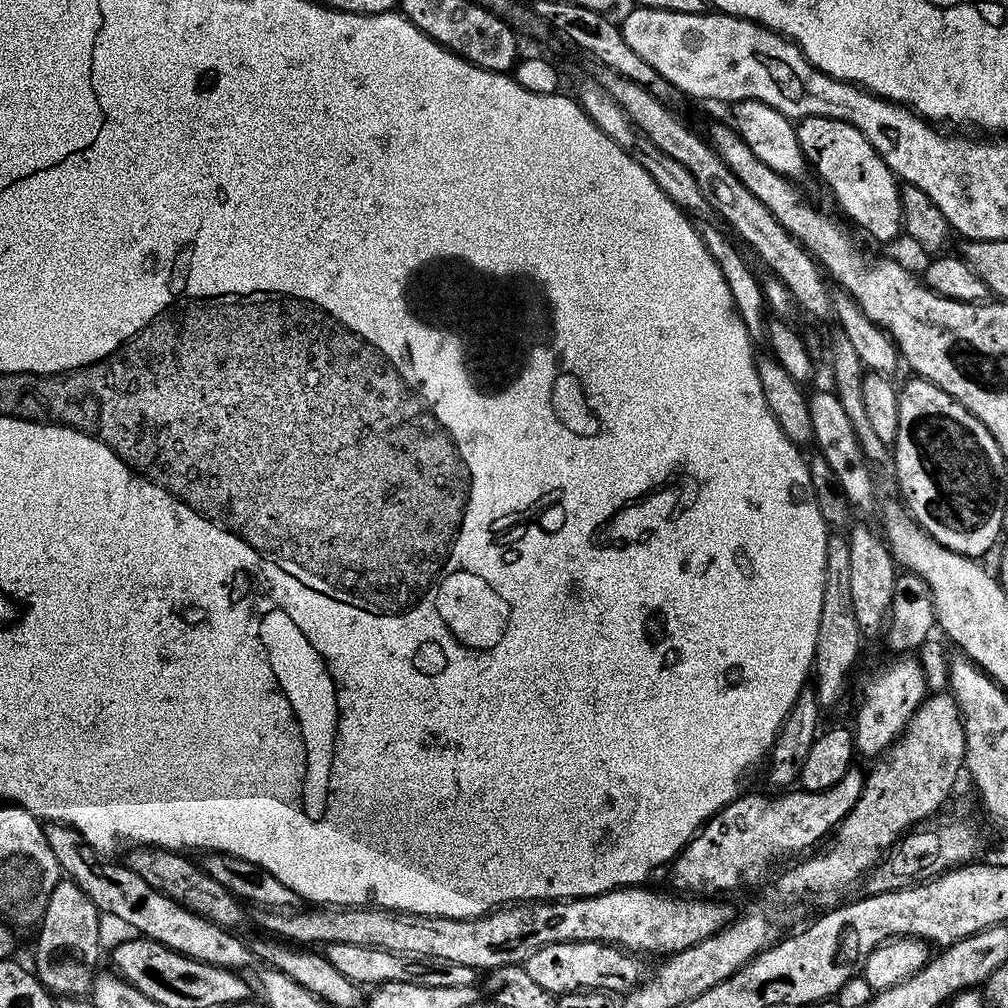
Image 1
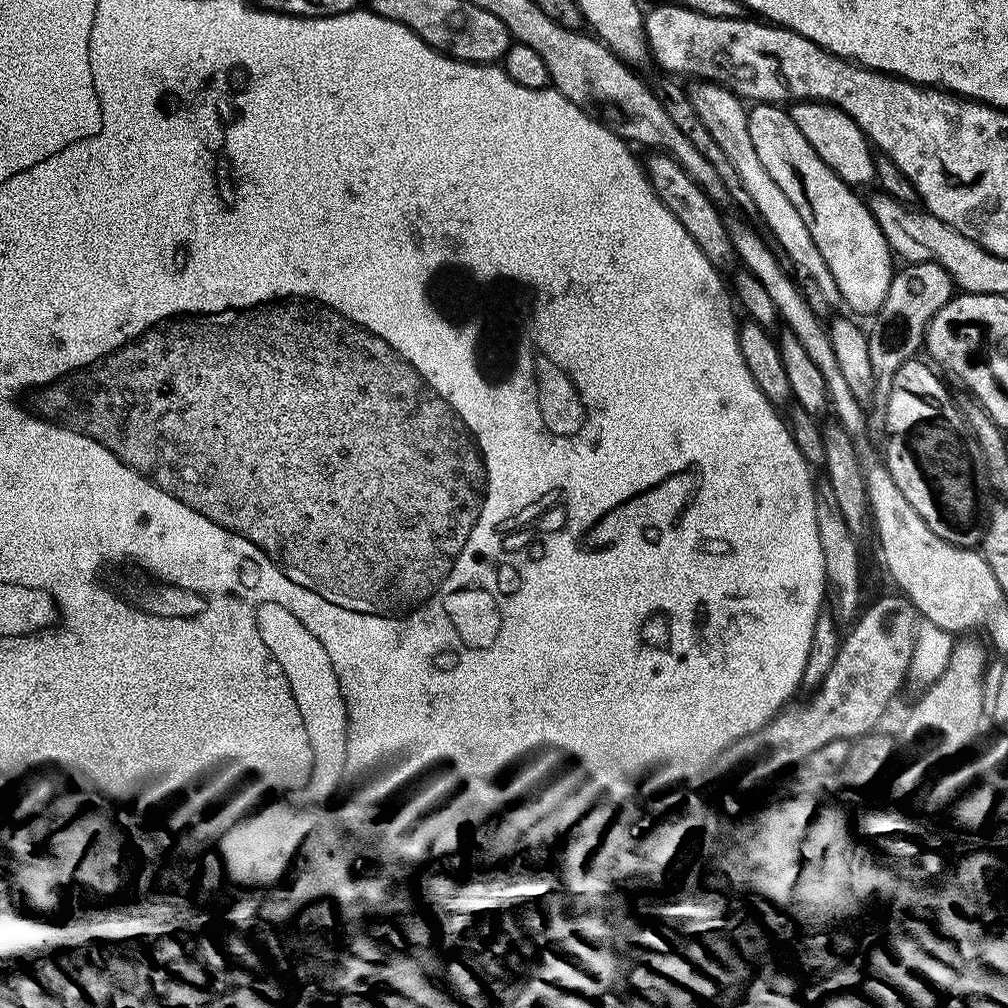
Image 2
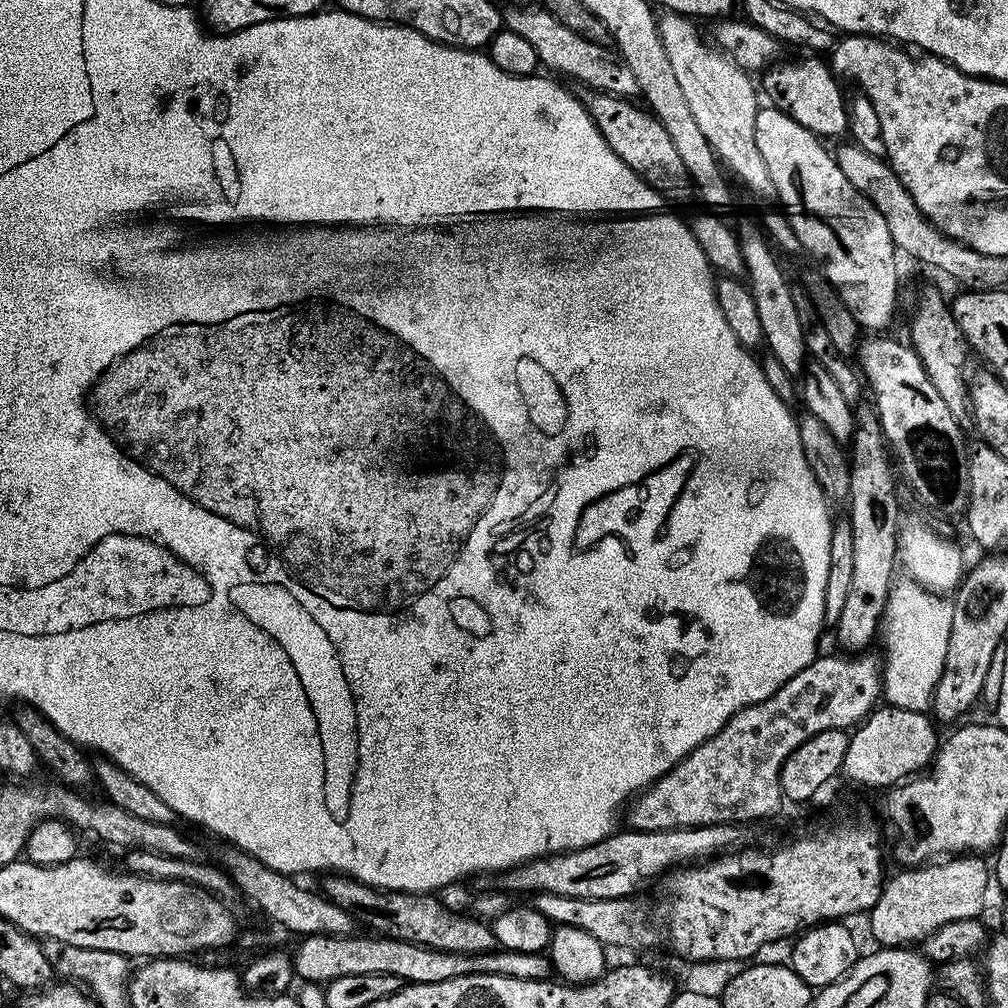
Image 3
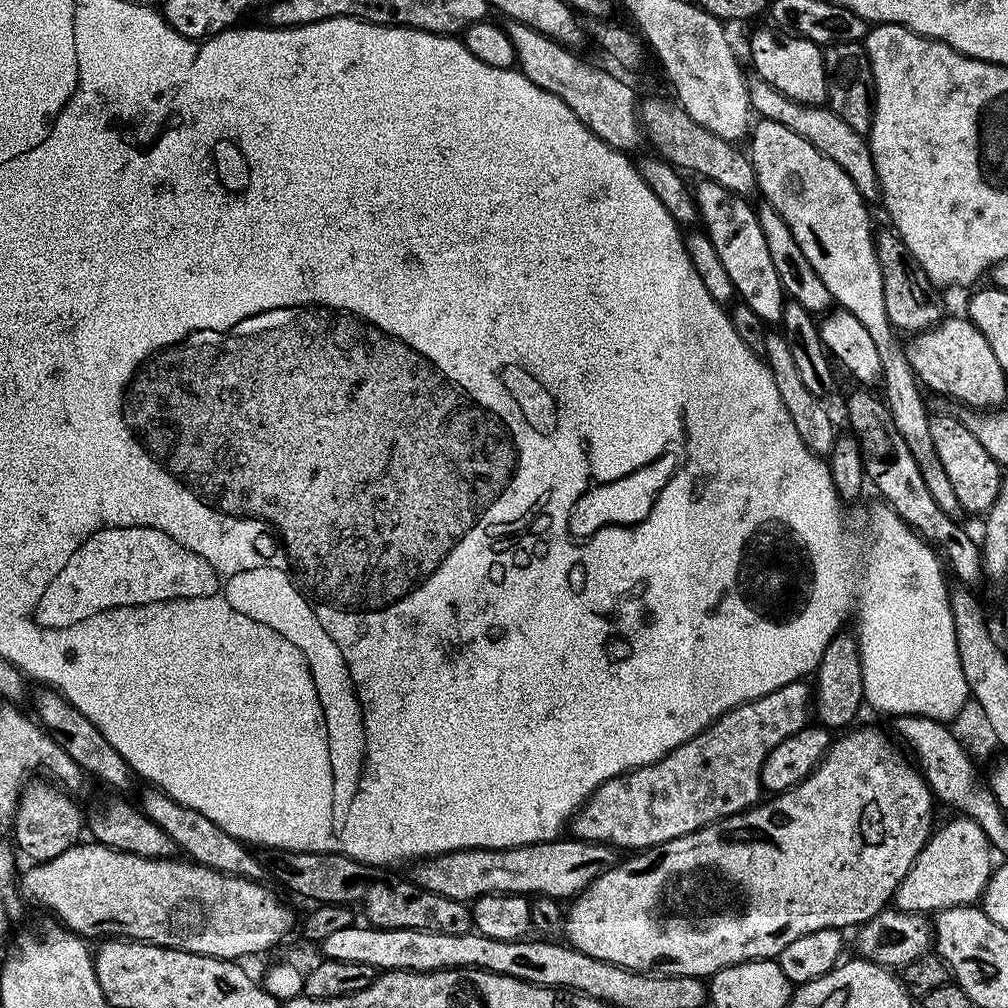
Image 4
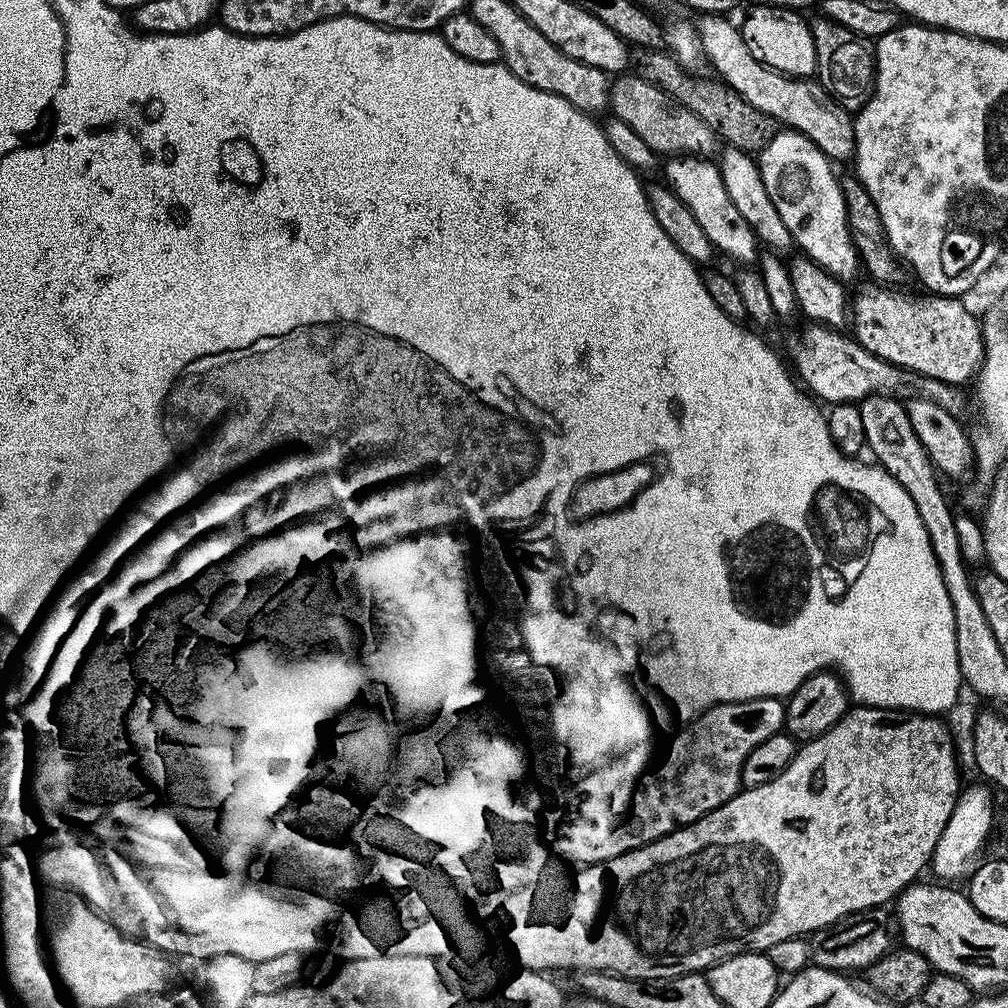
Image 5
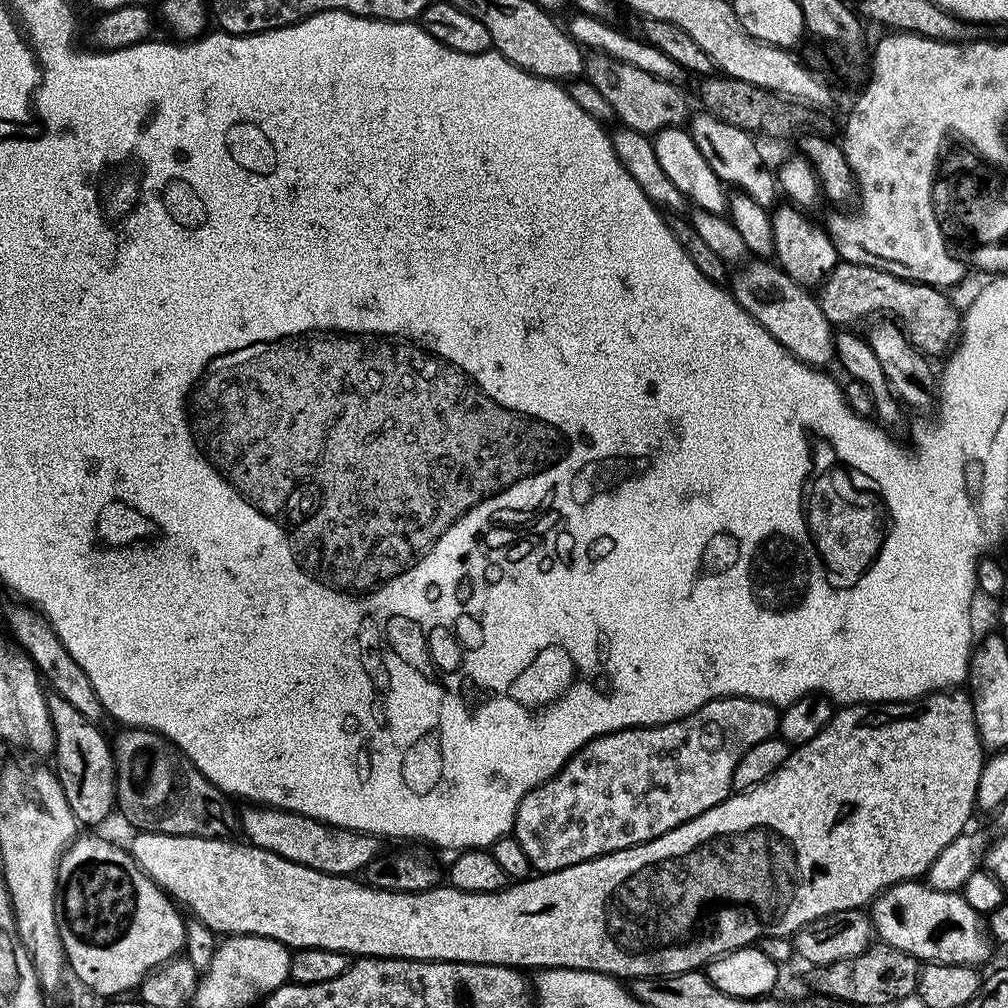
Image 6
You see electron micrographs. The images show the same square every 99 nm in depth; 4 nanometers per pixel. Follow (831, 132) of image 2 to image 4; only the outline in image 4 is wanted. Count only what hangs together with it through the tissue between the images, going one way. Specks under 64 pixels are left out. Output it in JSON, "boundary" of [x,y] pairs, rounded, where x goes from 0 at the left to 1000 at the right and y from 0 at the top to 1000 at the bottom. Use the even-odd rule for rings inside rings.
{"boundary":[[[763,27],[752,29],[744,40],[744,60],[750,69],[749,74],[794,103],[816,104],[821,94],[816,49],[800,38]]]}

